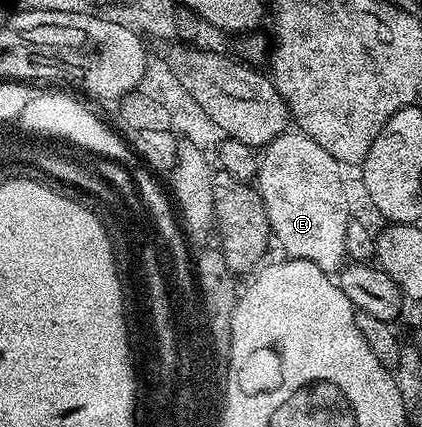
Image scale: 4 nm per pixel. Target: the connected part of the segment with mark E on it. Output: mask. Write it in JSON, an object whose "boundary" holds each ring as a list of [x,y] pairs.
{"boundary":[[[300,131],[280,133],[260,154],[258,181],[255,188],[260,193],[272,236],[286,249],[290,258],[315,263],[325,273],[336,274],[346,264],[345,240],[347,223],[351,220],[349,205],[345,202],[345,189],[341,186],[342,166],[315,139]]]}

